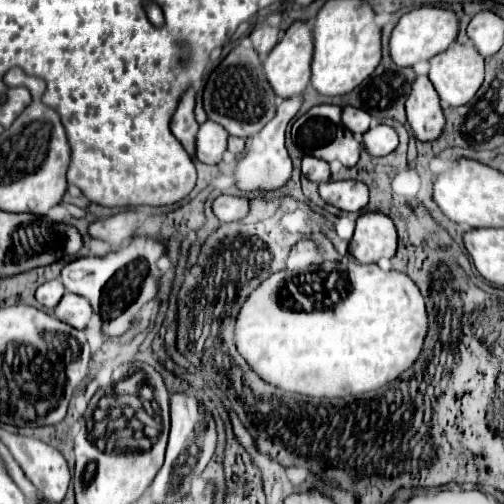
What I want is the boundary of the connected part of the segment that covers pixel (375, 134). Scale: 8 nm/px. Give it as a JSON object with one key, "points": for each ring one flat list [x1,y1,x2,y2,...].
{"points":[[377,124,363,134,363,146,371,156,387,156,397,148,397,144,397,132,385,124]]}

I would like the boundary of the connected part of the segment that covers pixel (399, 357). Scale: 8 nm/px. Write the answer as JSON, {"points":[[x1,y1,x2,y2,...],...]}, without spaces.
{"points":[[325,262,307,270,271,274,243,304,235,346,251,368,269,384,317,398,365,394,399,378,419,360,429,330,427,308,417,284,403,272,383,272,377,264]]}

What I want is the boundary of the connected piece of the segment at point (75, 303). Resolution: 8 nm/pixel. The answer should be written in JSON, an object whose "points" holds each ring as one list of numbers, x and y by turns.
{"points":[[67,292,67,294,61,298,61,302,57,304,55,316,57,316,61,322,65,322,65,324,83,330,83,328,87,326,89,318,93,316,93,310,91,310,91,304,89,304,85,298]]}

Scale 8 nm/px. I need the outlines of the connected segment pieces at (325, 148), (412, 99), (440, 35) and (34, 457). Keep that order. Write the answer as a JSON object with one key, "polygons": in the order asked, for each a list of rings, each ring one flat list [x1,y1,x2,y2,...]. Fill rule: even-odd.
{"polygons":[[[333,104,313,106,309,112,305,112,303,116,299,116,295,120,291,136,303,154,321,158,325,162,339,160,343,166,351,168,359,160,359,142,353,138,353,134,349,134,349,130,345,130,345,124,341,122,341,108,339,106,333,106]],[[417,76,407,98,407,122,421,142,433,142,445,128,445,116,437,92,427,76]],[[421,6,417,10,403,14,389,40,393,62,397,62,397,66,413,66,421,60,433,58,435,54,439,54,441,50,447,50,457,40,459,26,461,26,461,16,457,16,453,10,447,10,447,8]],[[9,434,1,438,29,482,45,496,47,502,61,502,67,494,71,472,61,452,37,438]]]}

